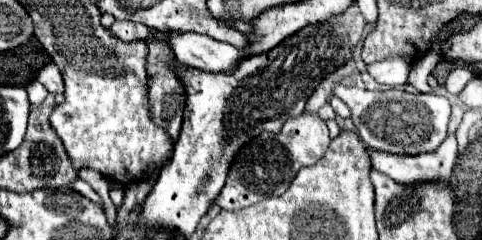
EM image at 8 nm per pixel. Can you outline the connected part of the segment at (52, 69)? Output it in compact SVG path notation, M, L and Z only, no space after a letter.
M46 64L40 72L38 72L38 76L36 76L44 86L46 86L46 90L48 92L52 92L52 94L62 94L64 92L64 80L62 80L62 74L60 74L60 70L56 68L56 64Z

